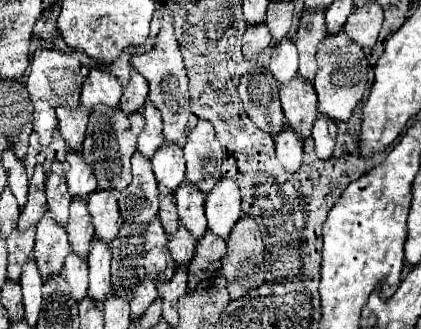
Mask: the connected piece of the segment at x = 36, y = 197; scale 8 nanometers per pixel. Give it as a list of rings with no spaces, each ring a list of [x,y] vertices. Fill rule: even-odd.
[[[37,164],[35,174],[29,180],[29,200],[23,206],[19,216],[19,226],[17,226],[19,232],[25,232],[29,226],[35,226],[45,216],[47,202],[45,202],[43,188],[45,188],[45,172],[43,172],[43,166]]]

